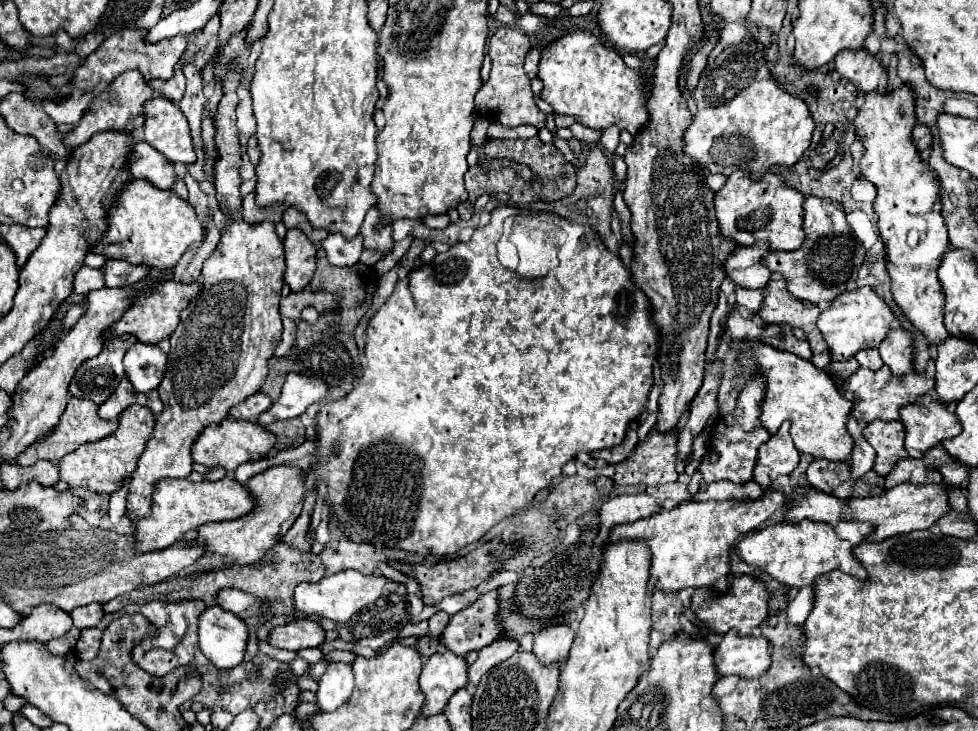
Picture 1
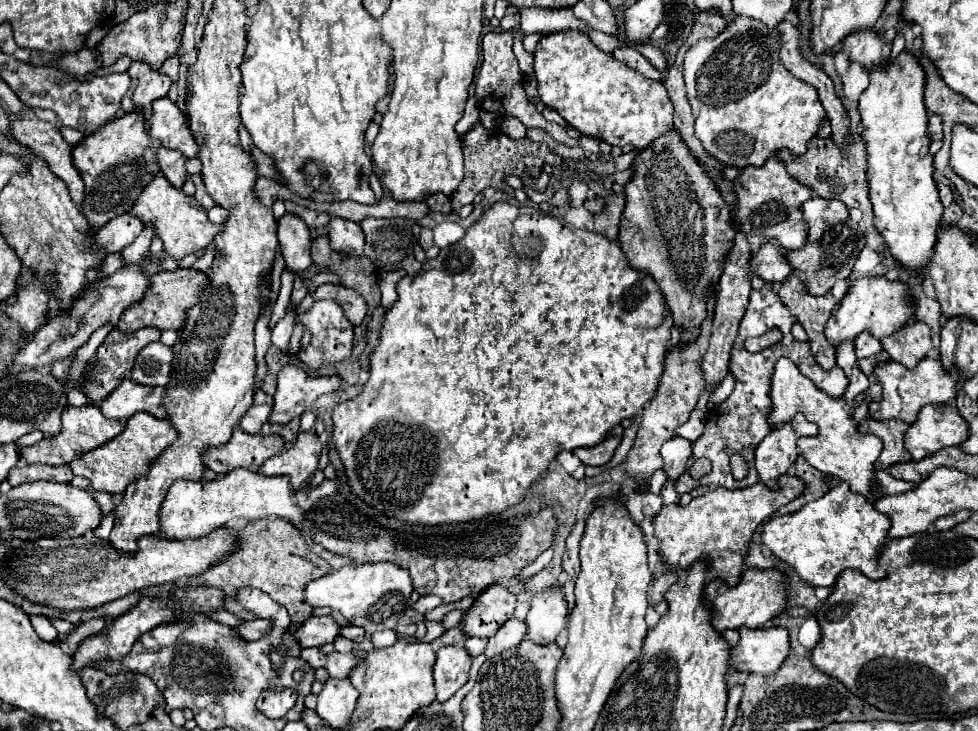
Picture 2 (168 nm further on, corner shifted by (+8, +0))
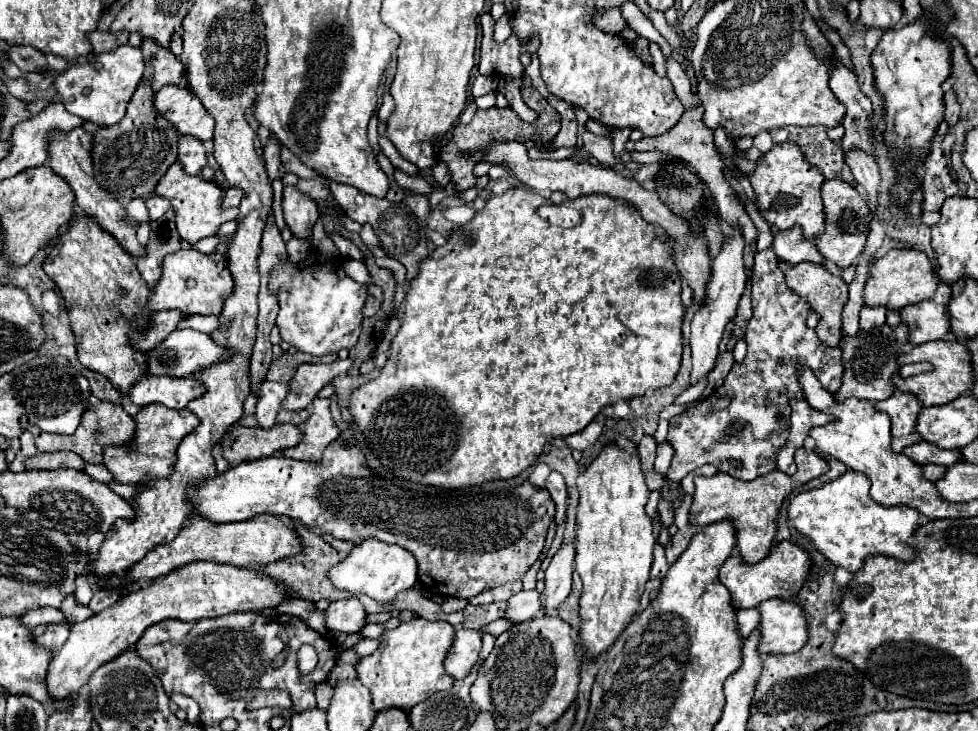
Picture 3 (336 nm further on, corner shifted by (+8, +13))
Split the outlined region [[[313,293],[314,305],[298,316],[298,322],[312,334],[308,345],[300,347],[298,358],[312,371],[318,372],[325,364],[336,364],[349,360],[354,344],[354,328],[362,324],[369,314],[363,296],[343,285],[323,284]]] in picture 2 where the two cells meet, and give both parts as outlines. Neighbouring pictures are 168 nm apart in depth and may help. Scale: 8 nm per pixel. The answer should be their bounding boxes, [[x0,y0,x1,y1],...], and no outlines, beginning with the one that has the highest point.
[[313,284,369,326],[298,299,354,372]]

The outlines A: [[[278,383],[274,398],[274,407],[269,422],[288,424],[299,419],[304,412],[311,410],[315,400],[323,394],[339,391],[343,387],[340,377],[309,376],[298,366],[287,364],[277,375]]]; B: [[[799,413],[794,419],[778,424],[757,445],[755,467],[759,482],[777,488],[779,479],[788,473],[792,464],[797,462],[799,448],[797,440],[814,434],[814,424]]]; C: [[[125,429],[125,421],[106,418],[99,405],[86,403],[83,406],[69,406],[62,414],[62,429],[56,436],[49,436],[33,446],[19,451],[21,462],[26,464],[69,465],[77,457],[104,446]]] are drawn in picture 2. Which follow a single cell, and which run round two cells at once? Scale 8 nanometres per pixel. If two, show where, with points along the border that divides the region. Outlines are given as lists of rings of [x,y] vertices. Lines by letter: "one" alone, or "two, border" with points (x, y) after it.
A: one
B: one
C: one

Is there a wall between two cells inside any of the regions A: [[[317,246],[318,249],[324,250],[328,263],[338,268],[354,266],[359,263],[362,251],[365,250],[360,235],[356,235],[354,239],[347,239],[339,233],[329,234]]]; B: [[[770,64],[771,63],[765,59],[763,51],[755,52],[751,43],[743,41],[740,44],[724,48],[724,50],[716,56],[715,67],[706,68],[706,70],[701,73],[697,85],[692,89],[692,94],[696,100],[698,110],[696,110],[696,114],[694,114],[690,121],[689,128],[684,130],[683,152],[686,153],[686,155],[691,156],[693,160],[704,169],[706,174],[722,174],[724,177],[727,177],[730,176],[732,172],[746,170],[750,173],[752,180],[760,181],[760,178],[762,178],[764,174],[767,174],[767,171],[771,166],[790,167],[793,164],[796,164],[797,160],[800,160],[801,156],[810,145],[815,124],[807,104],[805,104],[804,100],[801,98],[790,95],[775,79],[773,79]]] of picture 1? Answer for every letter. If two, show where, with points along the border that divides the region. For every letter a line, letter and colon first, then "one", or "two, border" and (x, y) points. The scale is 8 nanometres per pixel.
A: one
B: one

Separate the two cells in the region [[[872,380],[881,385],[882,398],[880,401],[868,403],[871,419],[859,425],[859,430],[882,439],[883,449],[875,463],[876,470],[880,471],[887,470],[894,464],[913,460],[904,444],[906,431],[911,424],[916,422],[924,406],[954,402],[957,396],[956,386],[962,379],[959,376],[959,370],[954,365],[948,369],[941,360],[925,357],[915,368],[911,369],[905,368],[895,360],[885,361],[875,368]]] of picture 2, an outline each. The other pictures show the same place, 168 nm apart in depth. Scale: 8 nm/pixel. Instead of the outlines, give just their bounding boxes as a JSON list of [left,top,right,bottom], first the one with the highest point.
[[868,357,962,424],[859,419,913,471]]

